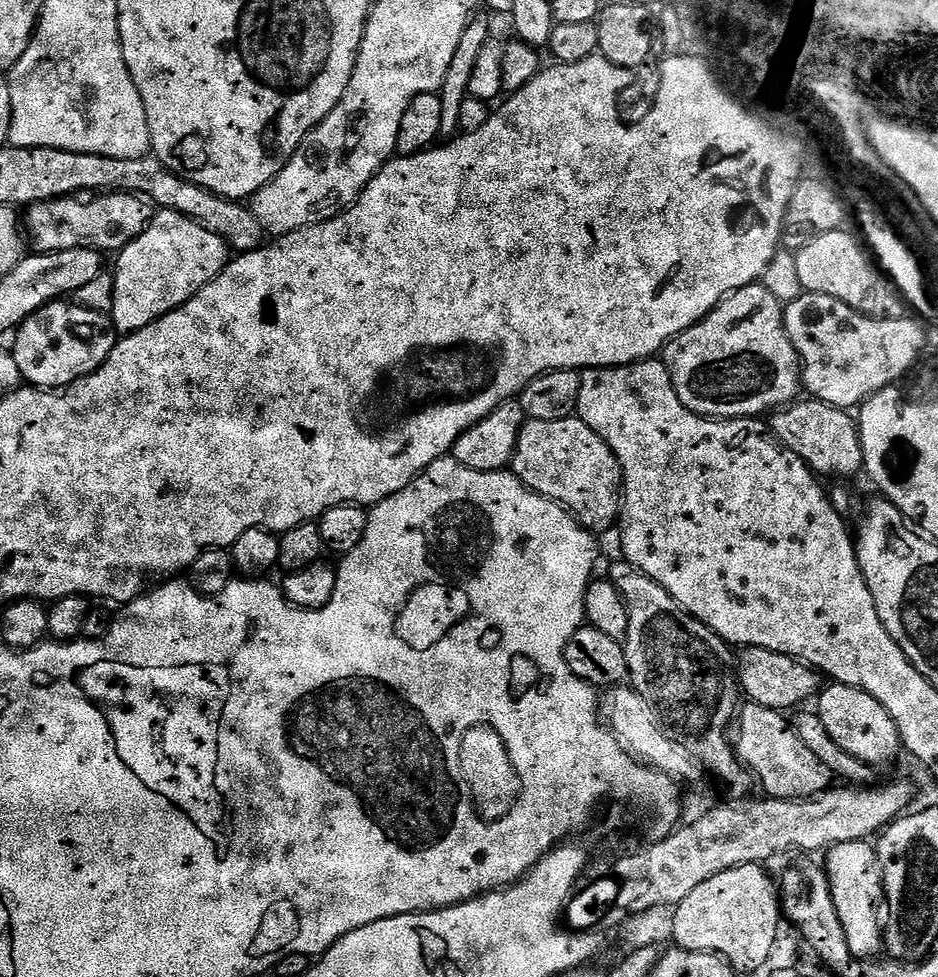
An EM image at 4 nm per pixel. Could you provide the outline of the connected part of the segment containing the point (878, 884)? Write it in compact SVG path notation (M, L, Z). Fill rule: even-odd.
M851 840L850 842L842 842L841 844L833 844L831 848L827 849L826 857L828 861L825 862L824 868L828 871L828 877L826 877L826 883L830 894L832 895L832 901L834 902L834 910L838 910L838 922L842 924L842 930L846 936L846 942L850 942L850 950L853 957L857 961L868 960L871 956L876 956L879 952L882 952L882 923L880 924L880 912L876 909L876 903L881 903L884 900L884 879L880 873L880 866L876 859L876 849L868 840Z

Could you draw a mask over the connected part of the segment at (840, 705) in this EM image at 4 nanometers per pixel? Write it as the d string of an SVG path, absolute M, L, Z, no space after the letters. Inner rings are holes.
M837 683L828 687L819 693L818 715L830 738L834 738L834 742L838 742L838 746L842 746L846 754L869 766L877 766L876 764L884 764L887 760L894 759L896 751L899 753L902 745L900 731L896 729L896 723L892 721L888 711L861 688L851 688Z

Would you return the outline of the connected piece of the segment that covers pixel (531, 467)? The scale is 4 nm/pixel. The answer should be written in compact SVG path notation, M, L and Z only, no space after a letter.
M576 416L558 422L528 420L518 438L510 471L532 492L568 509L583 528L601 534L620 518L622 477L610 446Z

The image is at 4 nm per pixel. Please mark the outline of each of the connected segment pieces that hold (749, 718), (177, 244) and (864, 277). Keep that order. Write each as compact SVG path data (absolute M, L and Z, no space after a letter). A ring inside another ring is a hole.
M748 702L739 709L738 723L734 728L734 747L741 764L753 777L760 779L767 795L774 800L809 800L819 792L826 792L830 787L830 776L824 764L814 758L812 751L798 738L795 727L787 720L789 717L783 712L775 712L766 706Z
M169 208L157 211L150 226L115 257L116 277L112 280L110 324L117 333L137 332L150 322L170 314L209 284L228 264L228 243L204 224Z
M848 230L813 235L807 242L801 243L796 252L798 279L801 280L805 292L830 294L830 298L846 302L846 306L861 312L863 316L887 317L891 313L888 311L892 308L894 285L866 251L865 245L857 240Z

